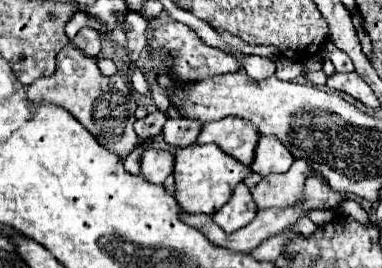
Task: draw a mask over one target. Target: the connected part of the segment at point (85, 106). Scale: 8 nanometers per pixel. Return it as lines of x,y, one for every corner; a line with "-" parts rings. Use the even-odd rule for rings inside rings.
66,45
58,57
56,57
56,71
50,77
36,79
32,85
26,87
28,99
42,103
54,103
64,109
68,109
90,133
106,145
106,149
118,153
122,159
128,157
128,153
138,145
138,135
134,133
132,123
136,121
136,99
134,91
126,87
126,83
116,77
106,77
100,73
96,59
84,55
78,47

